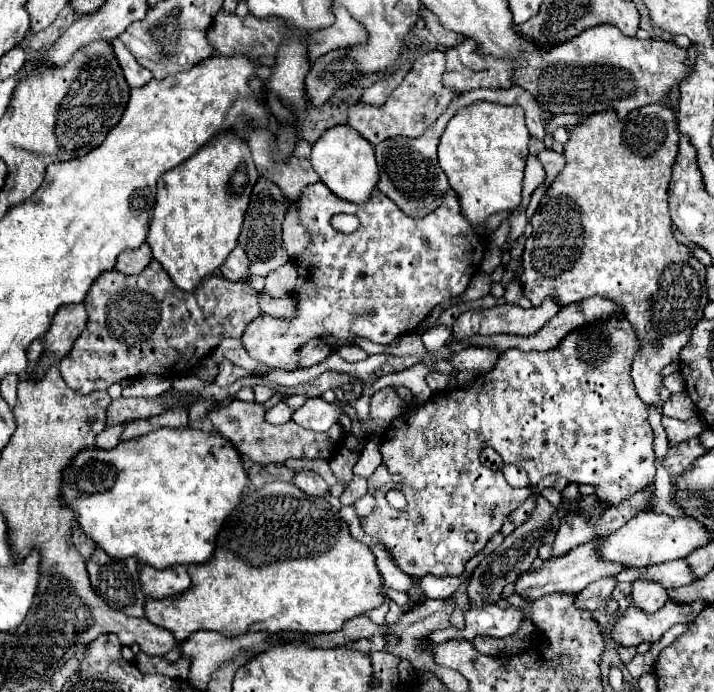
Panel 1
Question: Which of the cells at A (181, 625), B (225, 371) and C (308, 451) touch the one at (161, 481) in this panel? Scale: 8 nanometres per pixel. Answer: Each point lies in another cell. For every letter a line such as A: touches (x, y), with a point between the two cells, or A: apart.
A: touches (218, 533)
B: apart
C: touches (230, 442)

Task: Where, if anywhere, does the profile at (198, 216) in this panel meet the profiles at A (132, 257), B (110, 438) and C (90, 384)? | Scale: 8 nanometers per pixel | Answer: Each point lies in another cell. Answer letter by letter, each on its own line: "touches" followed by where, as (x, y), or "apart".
A: touches (150, 249)
B: apart
C: touches (168, 276)

